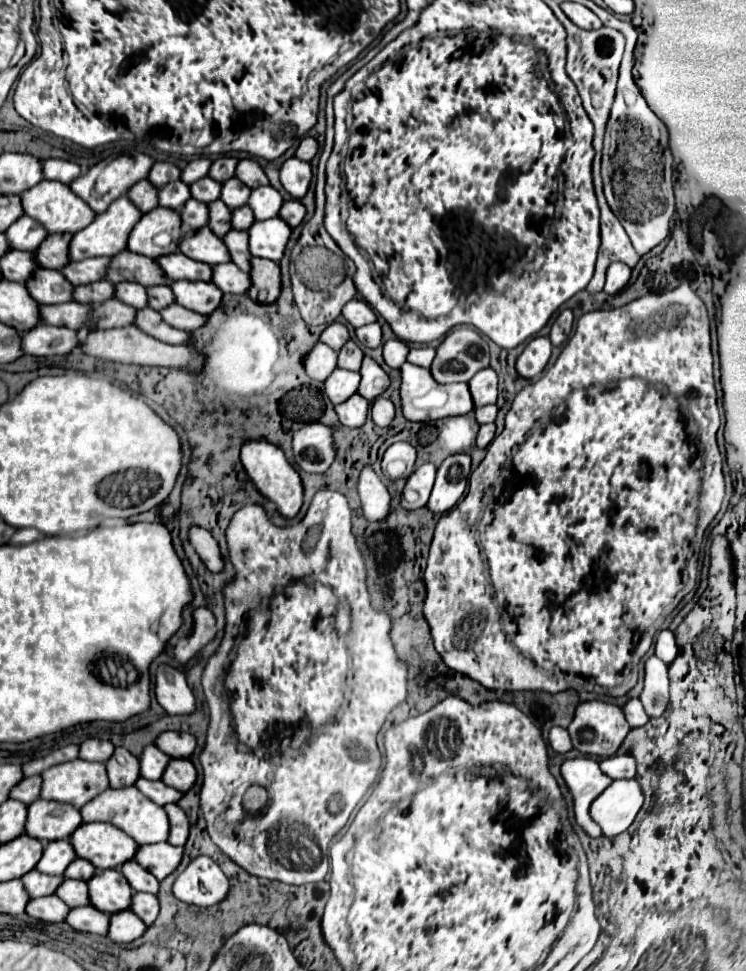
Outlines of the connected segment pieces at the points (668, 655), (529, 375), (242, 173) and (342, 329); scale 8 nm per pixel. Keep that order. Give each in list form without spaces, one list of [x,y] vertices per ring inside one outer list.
[[[660,630],[656,636],[656,644],[654,644],[654,654],[658,658],[662,658],[666,664],[670,664],[676,654],[678,654],[678,646],[674,640],[674,634],[670,630]]]
[[[536,336],[528,342],[524,352],[516,360],[516,372],[526,380],[538,380],[552,354],[552,344],[544,336]]]
[[[240,160],[236,164],[236,174],[234,174],[238,180],[242,180],[242,184],[246,184],[248,188],[258,188],[258,186],[264,186],[268,184],[268,178],[264,176],[264,170],[258,166],[256,160]]]
[[[332,322],[332,324],[328,324],[326,328],[324,328],[324,332],[320,334],[320,342],[324,342],[324,344],[328,344],[330,348],[334,348],[334,352],[338,352],[342,346],[344,346],[344,342],[348,342],[348,330],[346,330],[346,326],[344,324],[340,324],[340,322]]]

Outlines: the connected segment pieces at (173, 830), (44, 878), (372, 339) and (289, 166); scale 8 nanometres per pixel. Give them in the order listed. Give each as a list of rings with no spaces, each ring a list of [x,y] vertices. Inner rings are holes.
[[[166,804],[164,810],[166,810],[168,820],[170,820],[168,842],[174,844],[174,846],[182,846],[188,838],[188,818],[176,804]]]
[[[36,870],[26,872],[26,876],[20,878],[24,882],[26,892],[30,894],[30,898],[40,898],[40,896],[48,896],[54,894],[54,890],[58,888],[58,884],[64,880],[64,876],[48,876]]]
[[[378,322],[356,328],[356,338],[366,348],[378,348],[382,344],[382,328]]]
[[[288,158],[280,166],[280,184],[292,198],[302,198],[310,186],[310,180],[312,180],[312,172],[308,162]]]

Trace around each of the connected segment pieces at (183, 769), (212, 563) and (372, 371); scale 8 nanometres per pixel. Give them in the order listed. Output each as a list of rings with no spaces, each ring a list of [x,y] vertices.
[[[174,758],[162,776],[162,782],[180,792],[188,792],[196,780],[196,768],[188,758]]]
[[[190,526],[188,528],[188,542],[194,546],[196,554],[202,558],[202,562],[208,566],[208,570],[212,572],[220,572],[224,562],[218,550],[216,540],[212,538],[212,534],[206,528],[200,526]]]
[[[368,356],[362,362],[360,376],[362,376],[362,382],[360,382],[358,394],[364,396],[370,402],[376,400],[390,386],[390,378],[386,376],[386,372],[372,358],[368,358]]]

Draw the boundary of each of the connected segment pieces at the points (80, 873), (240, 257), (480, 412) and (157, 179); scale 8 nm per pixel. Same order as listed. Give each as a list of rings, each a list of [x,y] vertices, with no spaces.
[[[76,858],[70,862],[70,868],[66,868],[64,876],[66,878],[76,878],[76,880],[90,880],[94,876],[96,868],[88,862],[88,860],[82,860],[82,858]]]
[[[230,230],[224,238],[224,244],[230,252],[232,262],[236,262],[244,272],[250,268],[250,252],[248,252],[248,234],[240,230]]]
[[[490,404],[490,406],[476,408],[474,412],[476,412],[476,420],[478,420],[478,424],[482,426],[482,424],[490,424],[490,422],[496,420],[496,412],[498,412],[498,408],[496,408],[494,404]]]
[[[156,162],[154,168],[150,168],[150,184],[154,184],[156,188],[168,184],[168,182],[174,182],[180,178],[180,170],[174,166],[174,164],[168,164],[168,162]]]

